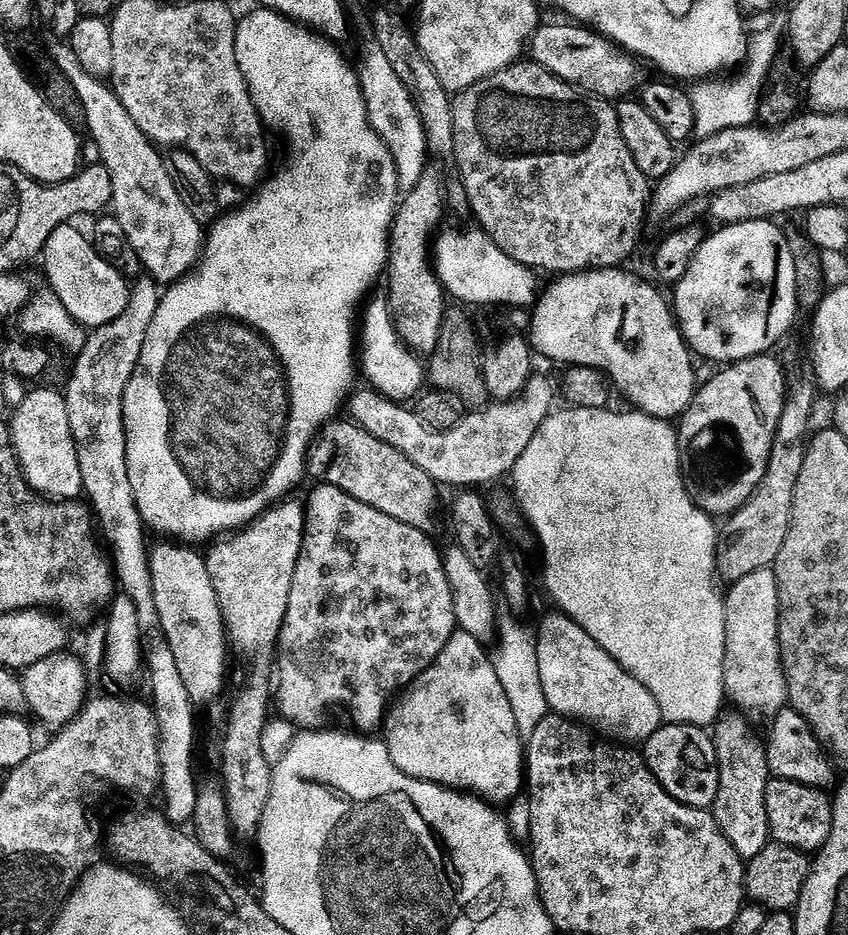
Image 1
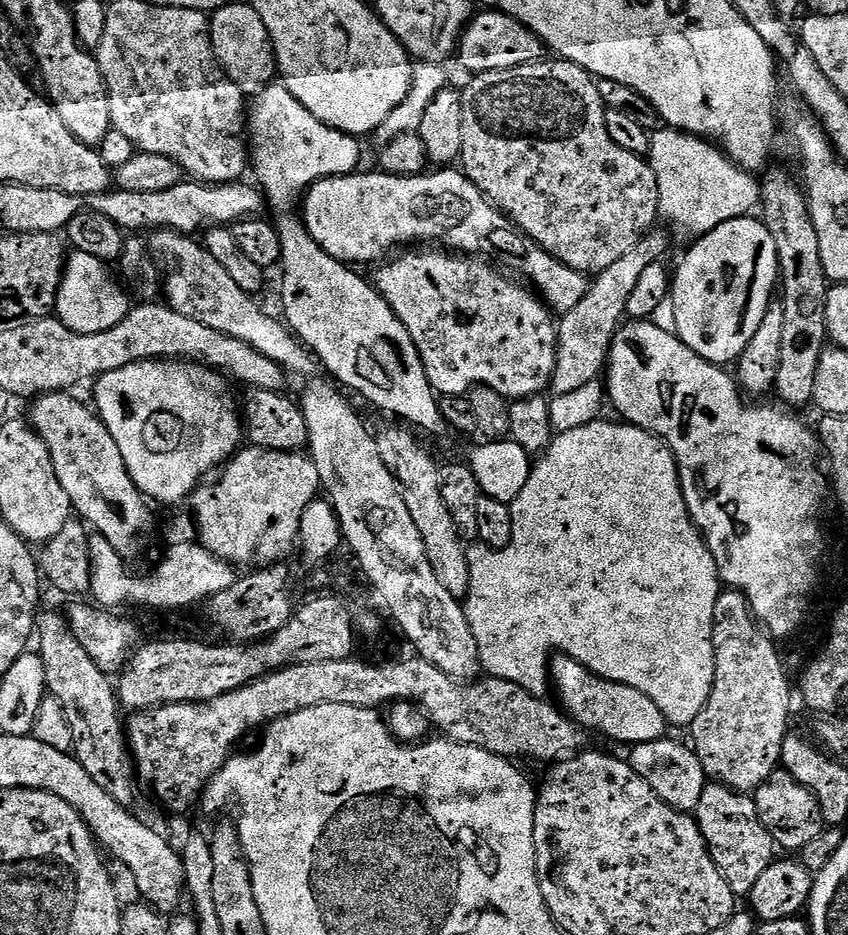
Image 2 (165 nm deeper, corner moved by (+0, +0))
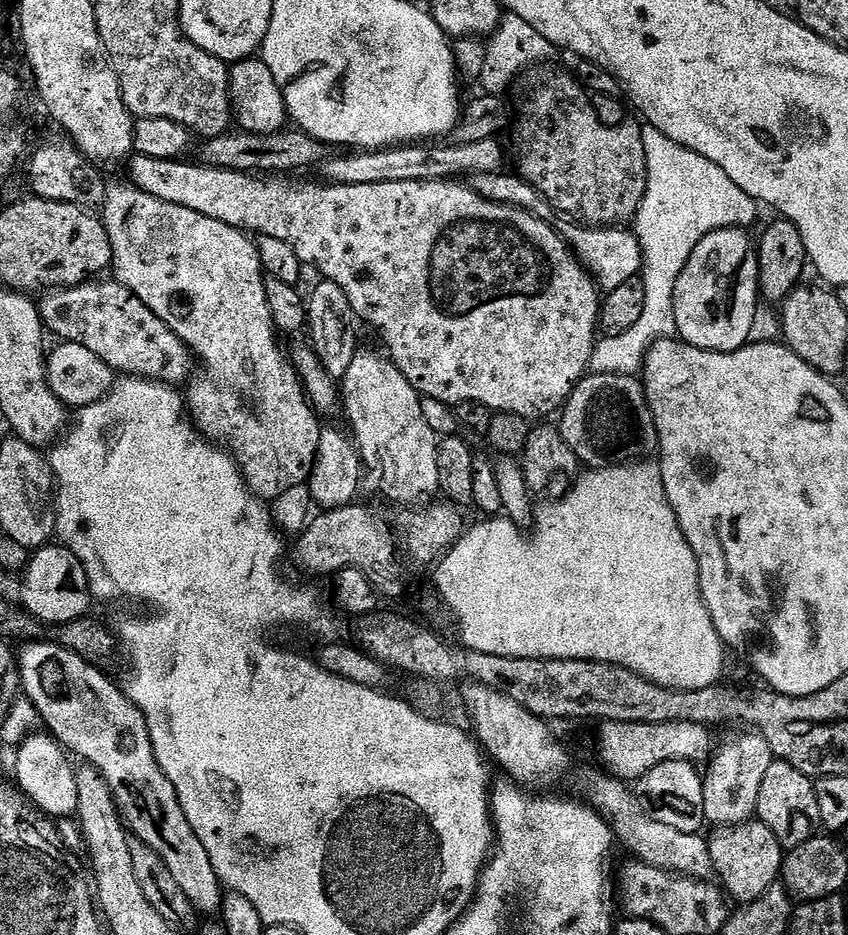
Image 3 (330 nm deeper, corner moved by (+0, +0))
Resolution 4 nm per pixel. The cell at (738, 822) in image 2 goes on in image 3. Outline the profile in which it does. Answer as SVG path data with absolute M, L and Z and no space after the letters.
M759 822L735 824L732 828L716 828L713 833L713 836L707 837L707 841L712 867L715 875L720 875L719 883L723 891L733 901L736 899L735 903L740 906L766 895L769 888L777 883L784 867L786 852L780 847L778 838L774 838L771 830Z

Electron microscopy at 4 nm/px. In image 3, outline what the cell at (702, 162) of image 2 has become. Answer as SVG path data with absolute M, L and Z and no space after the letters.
M645 125L641 132L646 150L647 192L635 218L634 231L644 256L644 310L642 318L628 330L605 335L606 338L597 341L589 364L593 375L633 376L641 371L648 349L658 340L673 339L678 334L674 286L694 247L706 234L718 229L750 228L760 210L757 201L731 182L726 172L709 159L682 147L652 125Z

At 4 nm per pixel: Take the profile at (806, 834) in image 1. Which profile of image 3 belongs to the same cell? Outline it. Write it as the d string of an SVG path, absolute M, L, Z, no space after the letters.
M773 759L770 770L766 770L766 778L762 781L762 790L758 794L756 816L759 823L765 824L778 838L780 847L791 850L809 842L821 831L818 814L818 798L813 777L802 774L802 770L794 770L785 760Z

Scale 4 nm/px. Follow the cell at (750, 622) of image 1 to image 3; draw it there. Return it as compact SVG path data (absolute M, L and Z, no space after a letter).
M744 734L728 740L715 749L704 776L704 819L716 828L732 828L735 824L749 823L756 816L758 794L762 790L762 781L766 770L773 762L768 741L759 734Z

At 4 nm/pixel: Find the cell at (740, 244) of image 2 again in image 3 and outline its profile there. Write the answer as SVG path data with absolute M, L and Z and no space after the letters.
M724 228L718 229L716 232L708 233L694 247L693 253L690 254L689 261L685 264L685 269L682 270L681 276L677 279L677 285L674 286L674 317L677 319L677 330L679 339L686 344L692 344L695 348L704 348L708 352L736 352L745 344L749 343L752 332L752 327L756 324L756 303L761 303L762 297L760 294L760 267L758 266L758 258L756 257L756 244L748 237L749 233L745 229Z

